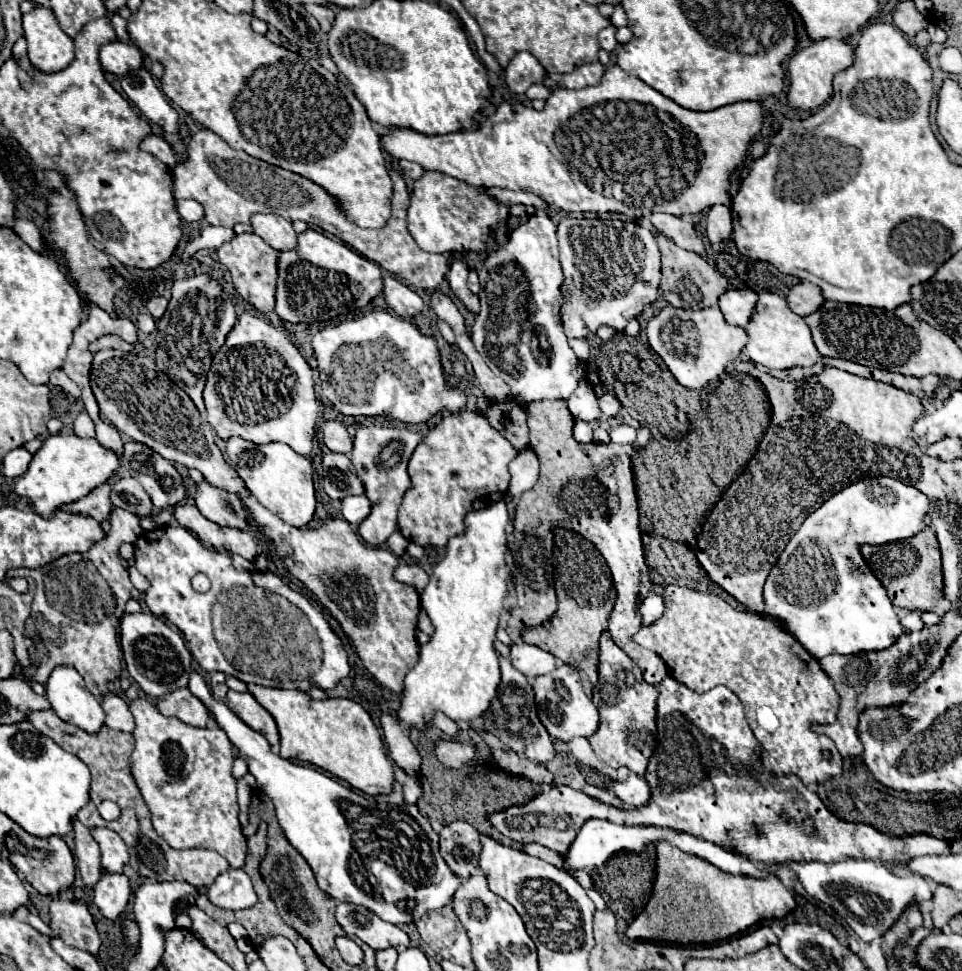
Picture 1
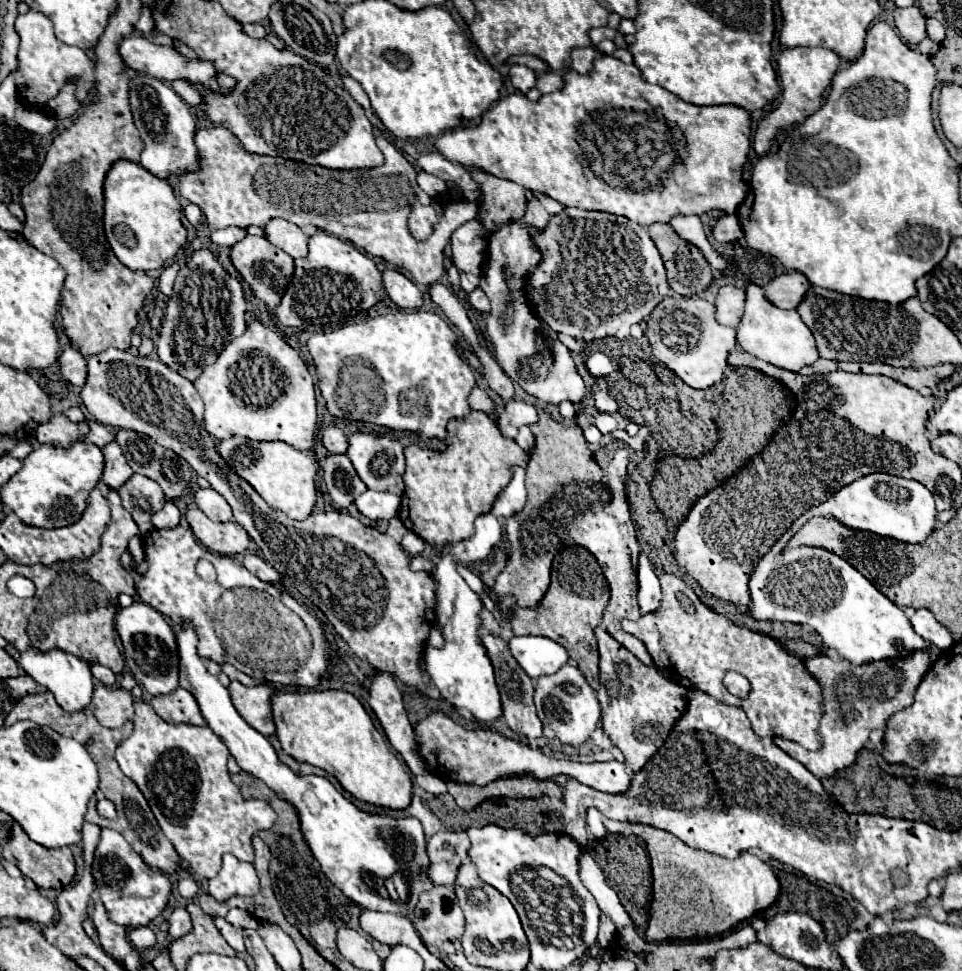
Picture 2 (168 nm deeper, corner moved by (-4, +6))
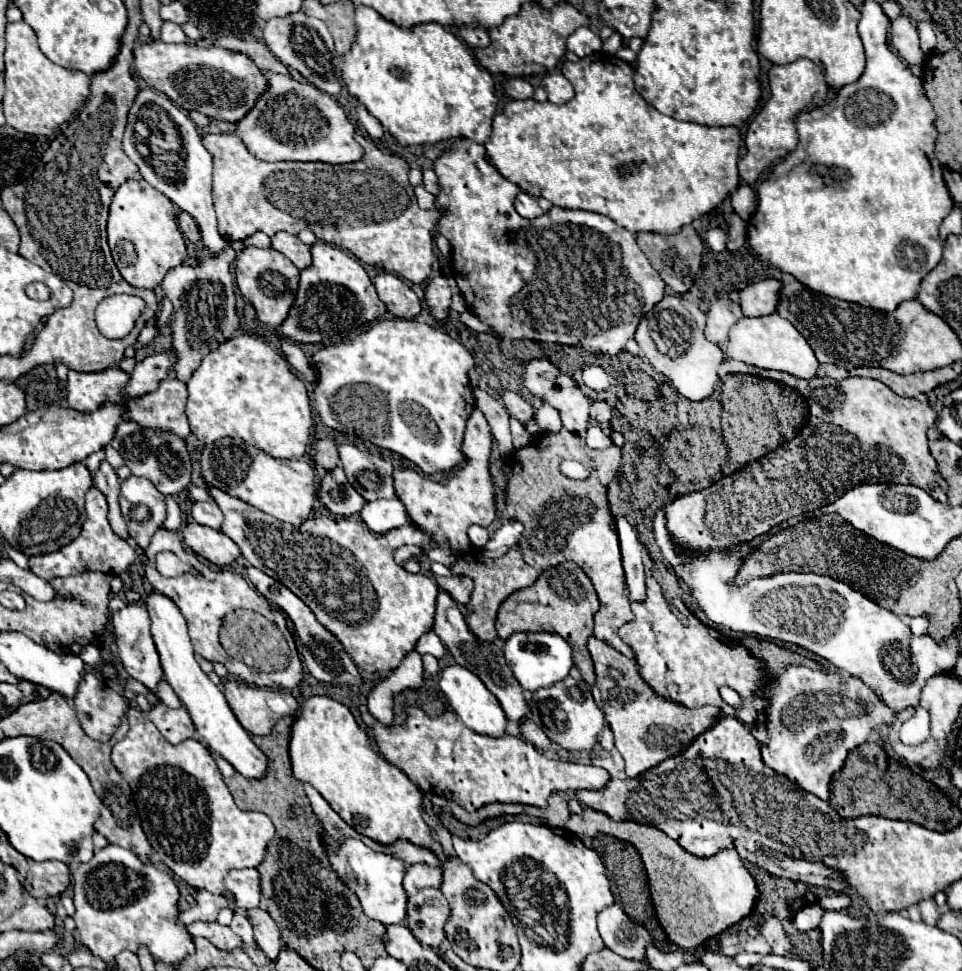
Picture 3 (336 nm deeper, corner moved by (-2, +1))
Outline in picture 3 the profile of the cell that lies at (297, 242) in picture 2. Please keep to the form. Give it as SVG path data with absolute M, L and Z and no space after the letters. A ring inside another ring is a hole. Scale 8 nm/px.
M276 233L272 237L272 247L276 251L280 251L282 255L286 255L298 269L304 269L310 265L312 257L310 257L310 247L304 245L296 235L290 235L290 233Z

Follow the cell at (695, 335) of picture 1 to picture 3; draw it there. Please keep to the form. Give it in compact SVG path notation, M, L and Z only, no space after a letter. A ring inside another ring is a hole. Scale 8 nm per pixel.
M666 295L648 315L642 317L634 335L652 367L666 375L674 389L690 401L702 401L714 393L718 383L718 367L724 361L722 347L704 337L704 325L706 313L700 311L698 303L680 295Z

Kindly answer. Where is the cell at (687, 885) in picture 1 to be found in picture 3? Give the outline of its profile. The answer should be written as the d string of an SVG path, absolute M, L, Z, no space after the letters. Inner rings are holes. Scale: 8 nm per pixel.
M584 809L582 817L571 815L564 827L580 839L594 839L604 833L628 841L638 849L648 873L648 885L660 927L664 929L668 941L680 949L692 951L736 925L740 919L750 915L760 897L758 885L736 849L722 849L718 855L702 859L684 851L672 837L656 827L632 821L616 823L608 815L592 809Z

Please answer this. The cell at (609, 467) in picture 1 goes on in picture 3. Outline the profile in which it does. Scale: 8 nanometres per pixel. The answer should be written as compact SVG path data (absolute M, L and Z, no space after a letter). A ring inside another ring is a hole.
M560 429L558 433L544 433L538 437L538 443L518 449L510 457L510 465L514 475L508 479L504 515L506 519L516 519L524 525L524 549L520 549L524 561L538 573L562 561L580 565L594 583L600 599L600 609L594 615L594 637L632 659L632 649L618 637L618 629L632 621L632 609L620 561L616 521L608 505L608 483L622 465L622 449L614 443L604 451L588 449L582 437L568 433L568 429ZM564 459L580 461L588 469L588 477L582 481L564 477L564 473L560 473L560 461Z

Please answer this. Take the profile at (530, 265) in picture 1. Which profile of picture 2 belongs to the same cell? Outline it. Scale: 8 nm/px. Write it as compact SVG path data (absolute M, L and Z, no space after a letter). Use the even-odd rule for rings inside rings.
M528 196L528 208L522 222L516 226L506 226L494 232L494 236L490 238L486 268L480 276L480 288L492 302L486 326L488 336L496 348L496 360L500 368L528 394L546 404L560 404L564 400L580 404L588 396L588 390L576 370L570 350L562 342L558 342L556 334L550 332L546 324L542 324L542 320L532 314L526 298L522 296L522 280L526 272L530 272L534 264L542 262L542 254L532 246L530 230L542 230L548 220L550 214L544 210L540 200L536 196Z

